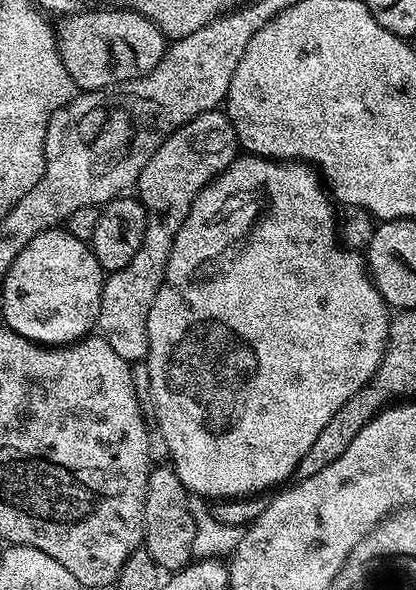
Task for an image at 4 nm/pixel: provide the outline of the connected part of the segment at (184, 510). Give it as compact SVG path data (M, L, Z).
M152 467L145 494L145 518L143 519L143 544L153 554L153 562L164 573L180 572L193 560L193 534L195 515L191 512L192 501L174 467Z

